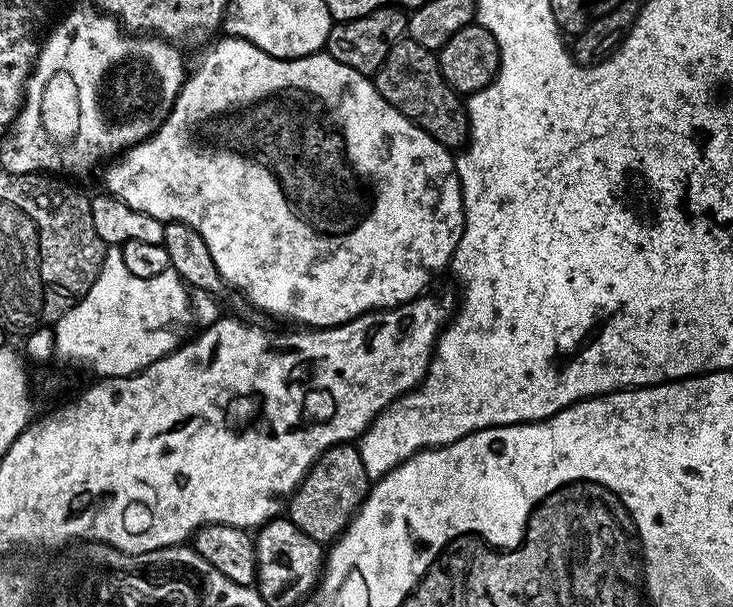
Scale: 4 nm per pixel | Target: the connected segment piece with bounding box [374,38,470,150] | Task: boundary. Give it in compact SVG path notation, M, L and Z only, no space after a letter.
M407 38L398 41L390 50L390 54L386 54L386 62L382 65L380 71L375 73L374 83L376 89L382 94L384 101L397 108L410 122L414 122L419 128L426 130L426 134L433 136L445 148L460 150L469 143L470 129L465 105L457 92L446 82L446 78L442 78L440 61L433 49L418 46L418 42Z

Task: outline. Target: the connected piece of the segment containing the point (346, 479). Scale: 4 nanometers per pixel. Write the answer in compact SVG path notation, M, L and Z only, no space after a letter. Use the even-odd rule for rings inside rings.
M352 442L336 444L312 463L304 481L292 493L286 505L287 519L292 520L302 534L314 538L314 542L331 545L348 531L348 523L360 508L369 487L370 477L366 466L362 466L359 447Z

